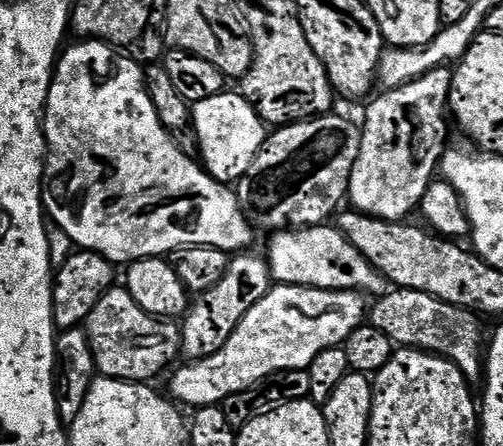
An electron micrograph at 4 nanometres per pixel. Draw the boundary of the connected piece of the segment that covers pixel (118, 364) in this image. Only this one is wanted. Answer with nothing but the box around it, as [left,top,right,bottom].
[83,288,181,383]

